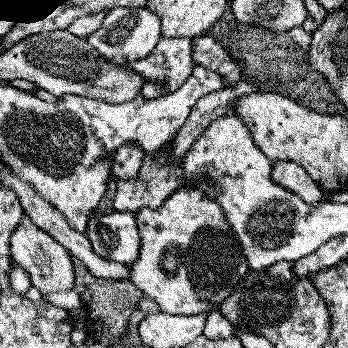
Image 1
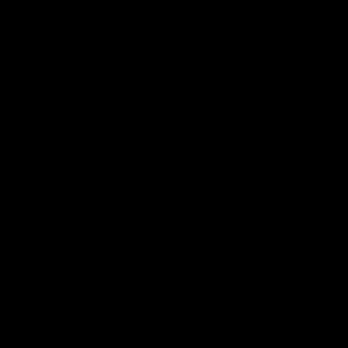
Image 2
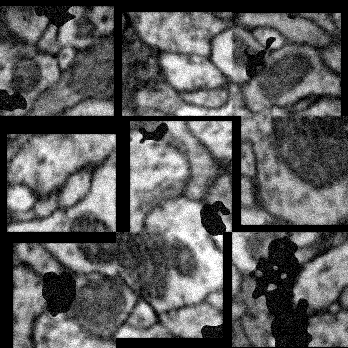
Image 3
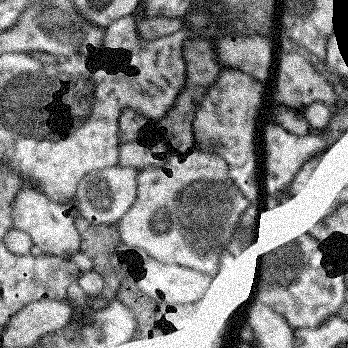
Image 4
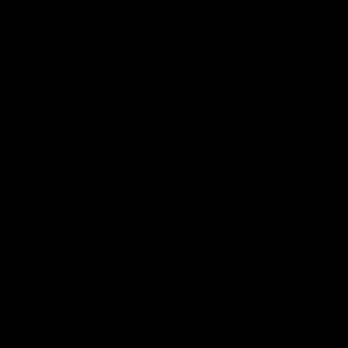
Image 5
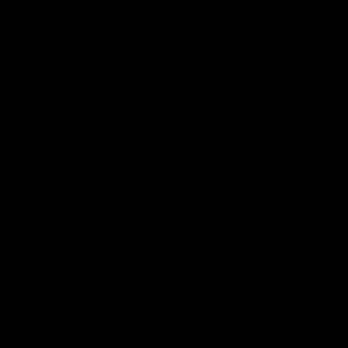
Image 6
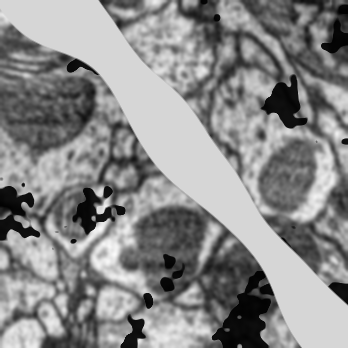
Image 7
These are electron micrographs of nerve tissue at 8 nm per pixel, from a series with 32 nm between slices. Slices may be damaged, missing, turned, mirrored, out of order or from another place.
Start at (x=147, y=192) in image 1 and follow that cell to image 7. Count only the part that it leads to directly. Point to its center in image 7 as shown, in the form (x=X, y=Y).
(x=124, y=175)

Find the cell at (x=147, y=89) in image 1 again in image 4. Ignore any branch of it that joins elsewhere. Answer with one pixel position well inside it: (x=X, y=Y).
(x=151, y=29)

